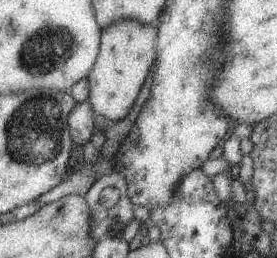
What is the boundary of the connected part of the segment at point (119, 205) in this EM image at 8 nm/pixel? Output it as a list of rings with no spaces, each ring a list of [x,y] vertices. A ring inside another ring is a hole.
[[[114,172],[99,178],[84,195],[91,210],[91,235],[96,240],[134,220],[134,204],[123,174]]]

